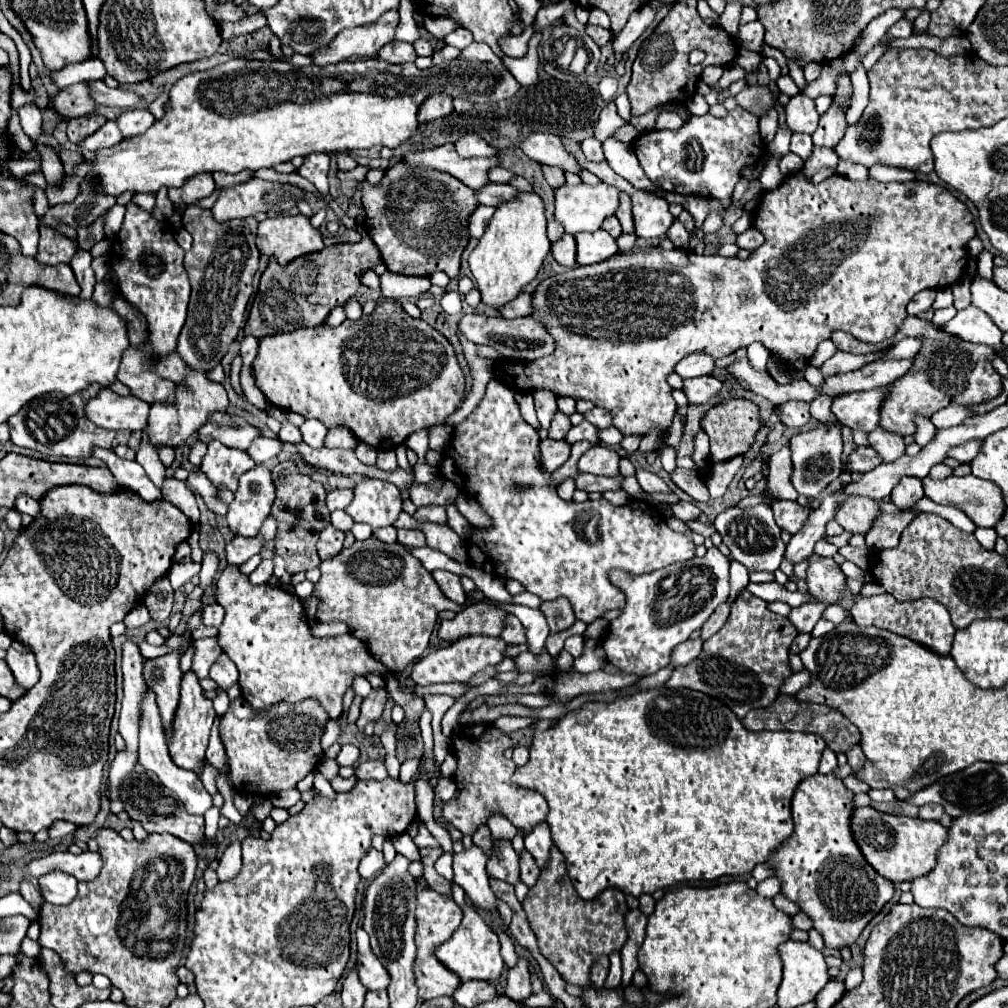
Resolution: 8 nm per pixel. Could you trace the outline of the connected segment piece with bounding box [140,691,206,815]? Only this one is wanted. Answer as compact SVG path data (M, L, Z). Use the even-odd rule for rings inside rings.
M150 691L146 693L146 703L142 707L142 729L140 729L140 765L144 769L150 769L152 773L158 775L160 783L164 787L168 787L170 791L174 791L178 795L178 799L184 803L186 811L196 815L196 813L204 813L206 811L206 803L204 803L204 797L206 793L200 793L200 785L196 783L194 785L194 779L198 779L198 775L194 771L188 771L188 769L182 769L178 767L170 755L168 755L168 745L166 741L162 739L162 723L158 723L158 707L154 707L154 695L150 695Z

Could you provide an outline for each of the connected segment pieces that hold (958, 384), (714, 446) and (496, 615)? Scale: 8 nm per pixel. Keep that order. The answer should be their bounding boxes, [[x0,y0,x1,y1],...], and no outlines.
[[832,315,1002,435],[702,399,762,461],[438,601,508,641]]

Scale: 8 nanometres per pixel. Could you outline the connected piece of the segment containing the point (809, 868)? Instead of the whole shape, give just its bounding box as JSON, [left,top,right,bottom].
[766,773,894,949]

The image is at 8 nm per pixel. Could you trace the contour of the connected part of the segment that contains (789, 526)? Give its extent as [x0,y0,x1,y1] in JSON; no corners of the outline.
[772,499,812,535]

